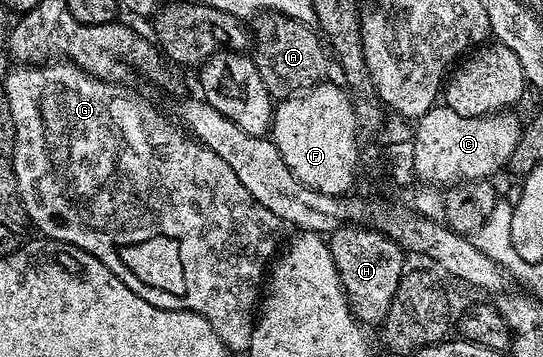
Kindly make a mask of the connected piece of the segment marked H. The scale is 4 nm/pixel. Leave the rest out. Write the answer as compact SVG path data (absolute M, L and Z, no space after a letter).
M345 224L333 230L327 239L328 247L352 315L365 327L379 327L386 320L394 292L398 292L398 284L406 273L406 254L393 238L383 234L379 228L372 227L371 230L368 226L352 225Z

